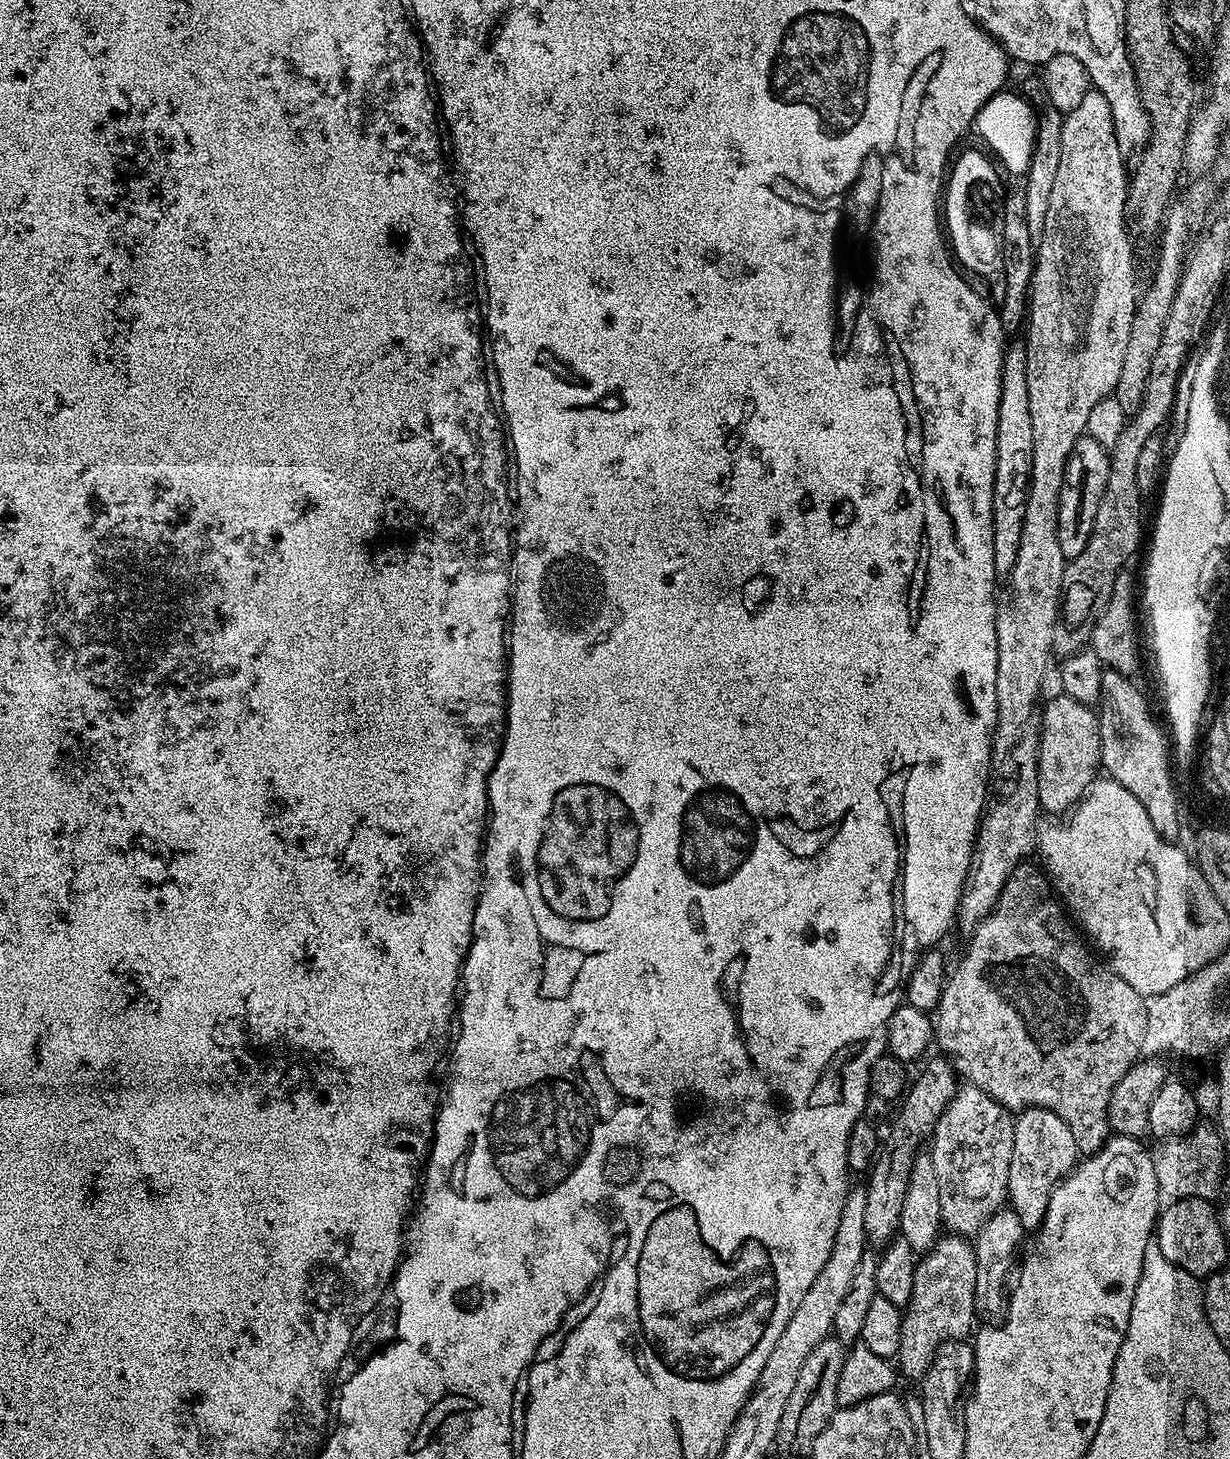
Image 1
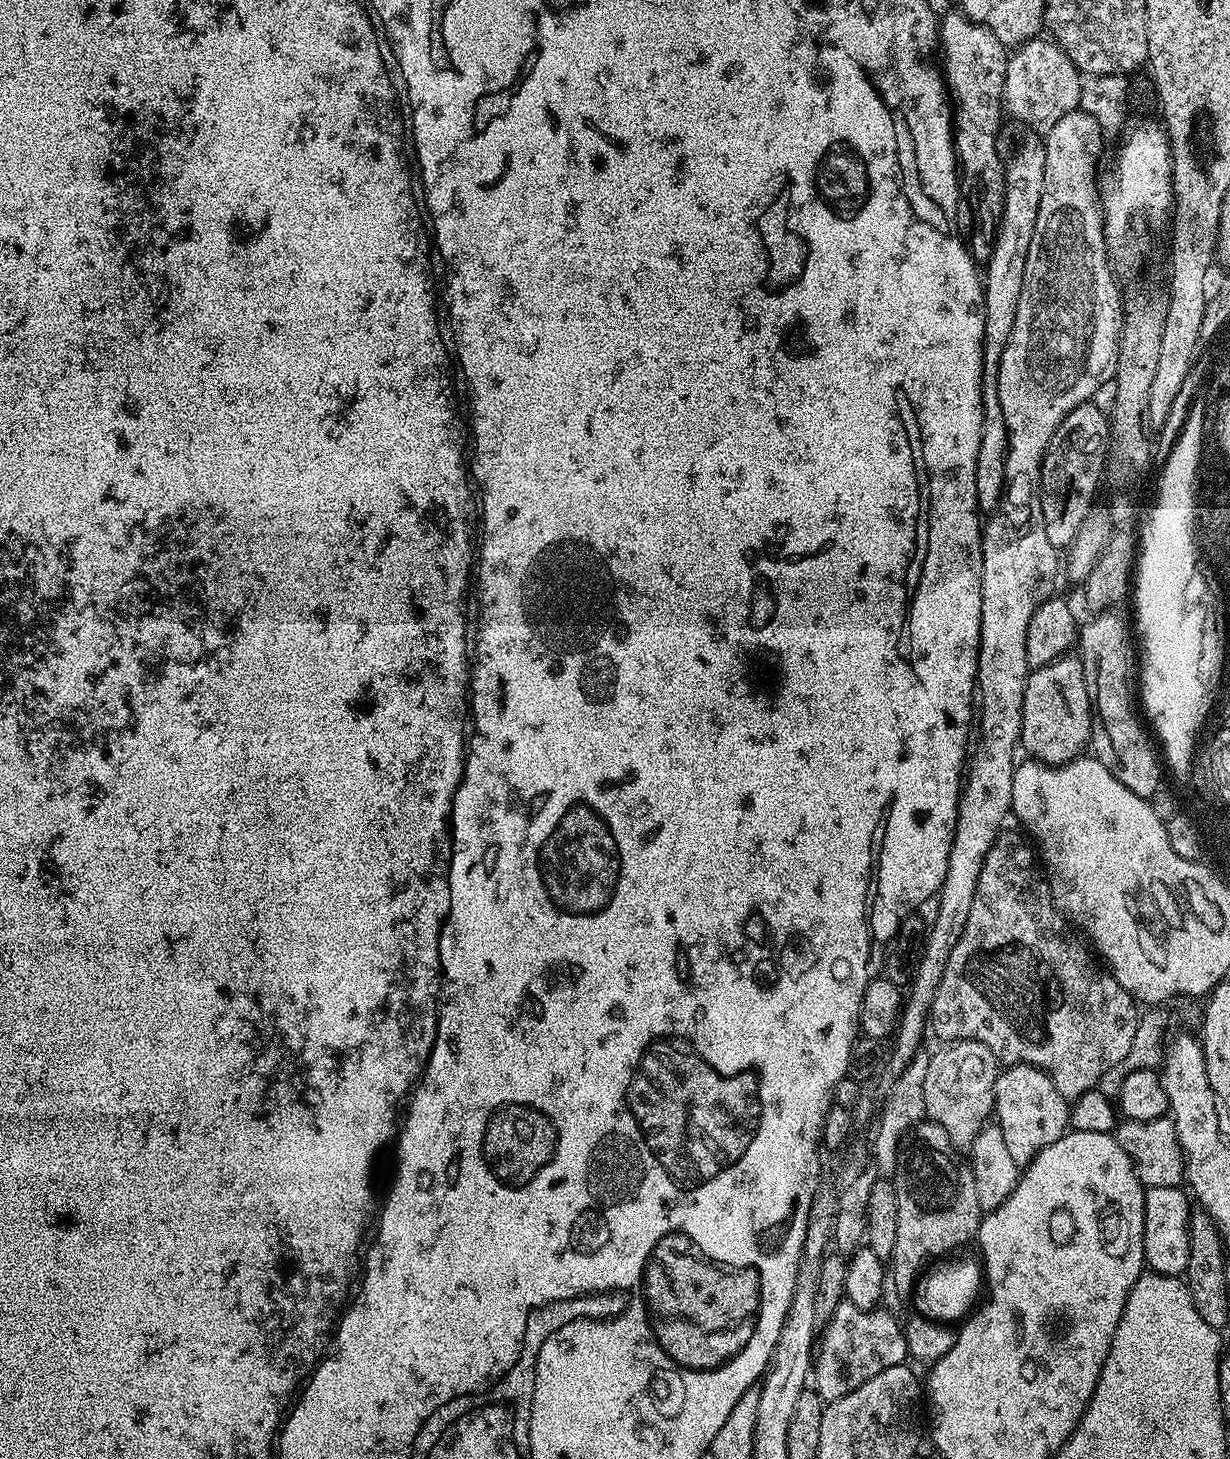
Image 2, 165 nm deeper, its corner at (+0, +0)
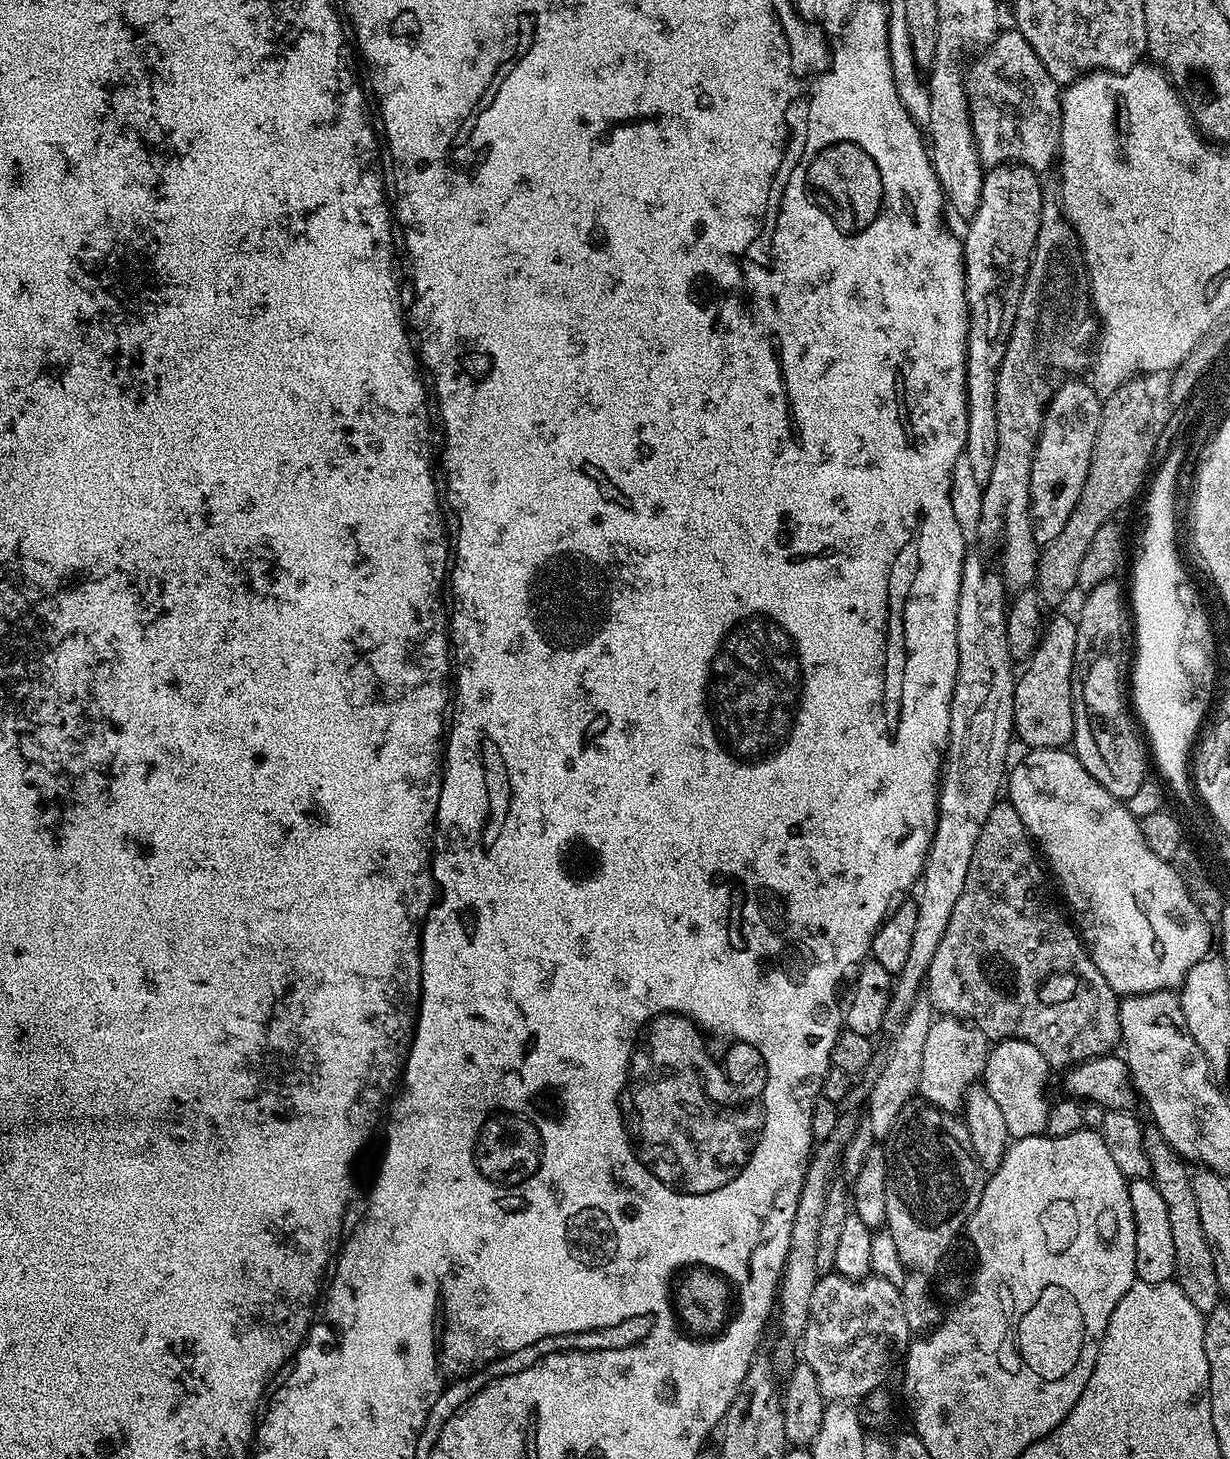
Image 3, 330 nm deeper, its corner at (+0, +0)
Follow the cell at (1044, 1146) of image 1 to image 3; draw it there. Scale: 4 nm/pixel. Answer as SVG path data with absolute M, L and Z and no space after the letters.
M1002 1040L991 1045L988 1061L984 1067L982 1083L998 1102L1006 1121L1006 1130L1013 1141L1046 1133L1046 1118L1050 1100L1044 1097L1044 1083L1050 1069L1038 1046L1030 1046L1028 1040Z

